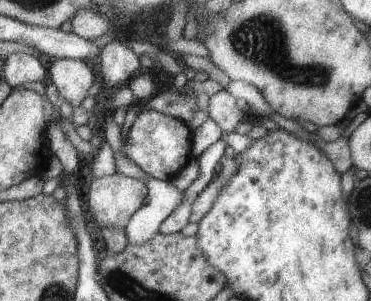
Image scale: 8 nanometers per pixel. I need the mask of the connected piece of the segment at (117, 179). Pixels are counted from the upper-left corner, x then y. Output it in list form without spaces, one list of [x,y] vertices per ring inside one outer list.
[[[118,172],[94,179],[88,188],[88,206],[96,222],[102,227],[124,229],[129,218],[144,204],[148,187],[141,179],[127,177]]]

